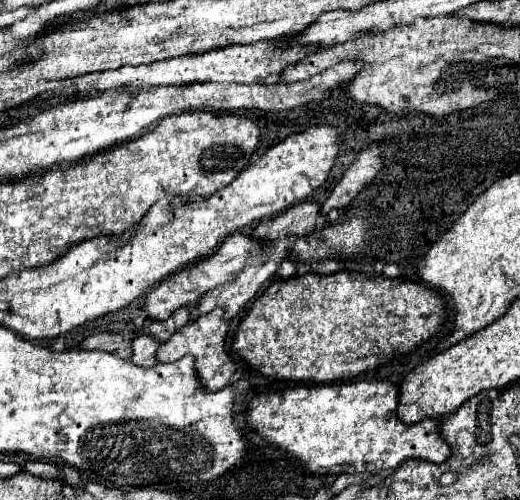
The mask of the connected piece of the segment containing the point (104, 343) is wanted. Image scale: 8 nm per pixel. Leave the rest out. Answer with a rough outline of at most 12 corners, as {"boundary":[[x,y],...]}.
{"boundary":[[119,333],[91,335],[81,349],[103,349],[121,359],[131,345]]}

